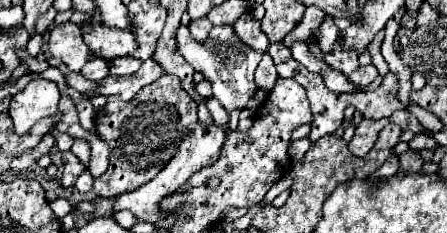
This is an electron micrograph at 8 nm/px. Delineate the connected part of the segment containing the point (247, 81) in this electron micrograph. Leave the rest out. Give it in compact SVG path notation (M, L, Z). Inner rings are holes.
M179 26L175 32L177 52L195 68L205 74L207 80L213 82L213 98L221 102L221 106L229 112L235 108L245 108L247 100L255 94L257 86L253 82L253 72L261 60L261 52L253 52L245 46L233 32L231 26L215 26L213 34L205 42L197 42L187 26Z

